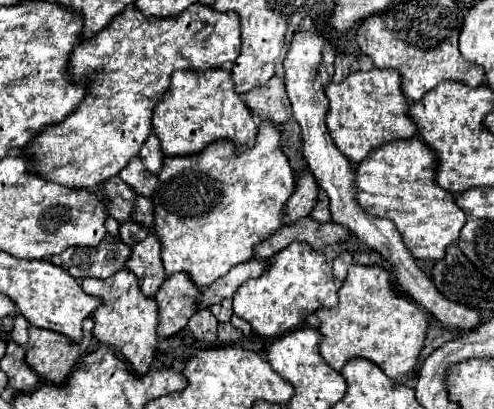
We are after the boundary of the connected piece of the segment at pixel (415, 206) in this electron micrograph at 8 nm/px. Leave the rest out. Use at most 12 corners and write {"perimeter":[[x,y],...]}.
{"perimeter":[[417,137],[355,165],[355,199],[411,255],[445,257],[465,213]]}

